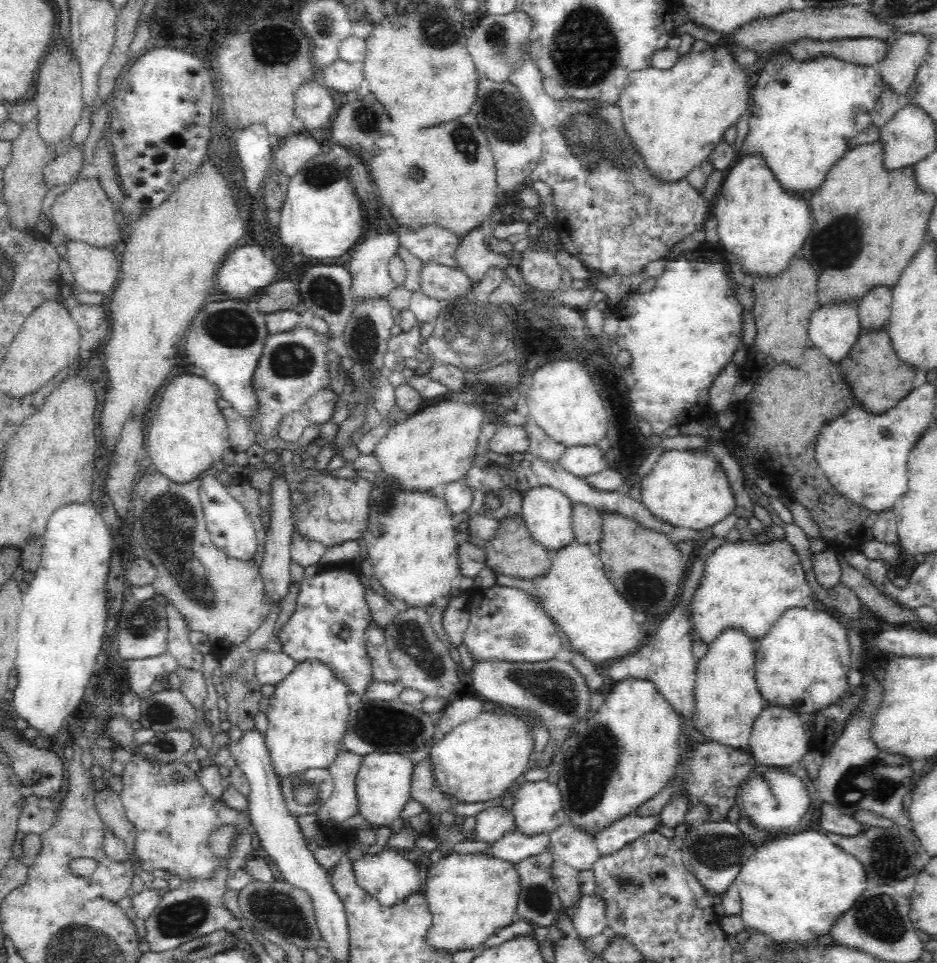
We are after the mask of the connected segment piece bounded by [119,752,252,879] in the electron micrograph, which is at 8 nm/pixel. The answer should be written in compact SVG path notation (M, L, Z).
M129 752L123 759L123 789L119 795L123 802L126 820L129 820L135 830L135 849L131 856L135 865L138 865L139 862L144 862L144 864L150 862L154 870L168 870L182 879L209 875L217 863L206 848L206 840L208 840L210 832L221 824L238 821L240 828L242 828L243 836L239 839L236 854L230 858L230 867L232 867L232 872L234 872L243 866L246 858L252 854L251 836L247 831L249 824L244 813L227 807L221 800L208 798L208 795L203 793L202 788L195 781L195 772L192 772L182 761L160 763L146 758L142 753L138 752Z

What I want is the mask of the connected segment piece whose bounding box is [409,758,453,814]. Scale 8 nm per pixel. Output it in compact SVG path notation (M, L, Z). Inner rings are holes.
M428 758L413 766L410 775L409 793L414 801L422 802L426 807L430 807L431 811L443 811L451 800L445 800L439 792L434 791L431 781L431 770L429 767Z

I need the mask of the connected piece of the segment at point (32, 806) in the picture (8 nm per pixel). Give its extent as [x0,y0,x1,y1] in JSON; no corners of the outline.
[17,796,59,834]

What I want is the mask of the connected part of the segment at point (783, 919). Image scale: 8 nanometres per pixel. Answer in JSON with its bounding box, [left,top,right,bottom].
[735,830,868,945]

